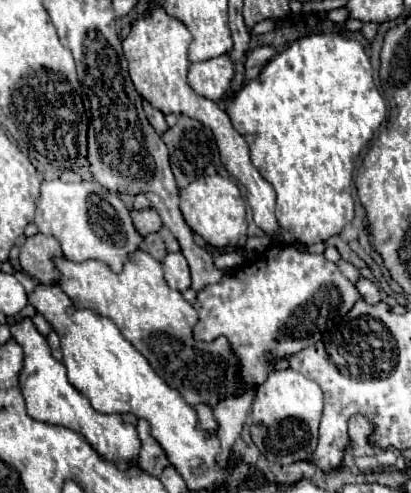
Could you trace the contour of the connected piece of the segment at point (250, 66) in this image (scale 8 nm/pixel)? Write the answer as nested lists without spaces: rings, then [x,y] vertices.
[[[259,47],[255,51],[251,51],[245,59],[245,73],[243,73],[243,79],[245,81],[251,81],[259,75],[259,71],[263,69],[263,65],[275,55],[275,49],[271,47]]]

